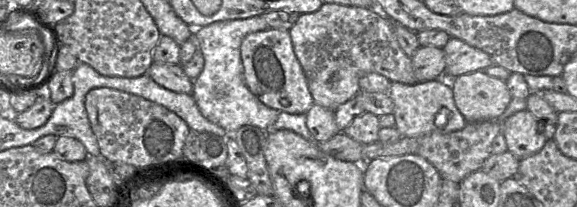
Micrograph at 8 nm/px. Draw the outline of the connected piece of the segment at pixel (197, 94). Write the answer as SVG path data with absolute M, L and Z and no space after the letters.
M261 16L246 19L226 20L196 28L194 39L204 56L204 68L193 80L192 97L200 113L210 122L222 127L227 134L233 134L245 125L255 126L263 131L271 131L278 111L264 105L248 89L241 61L240 47L250 33L266 31L269 25Z

